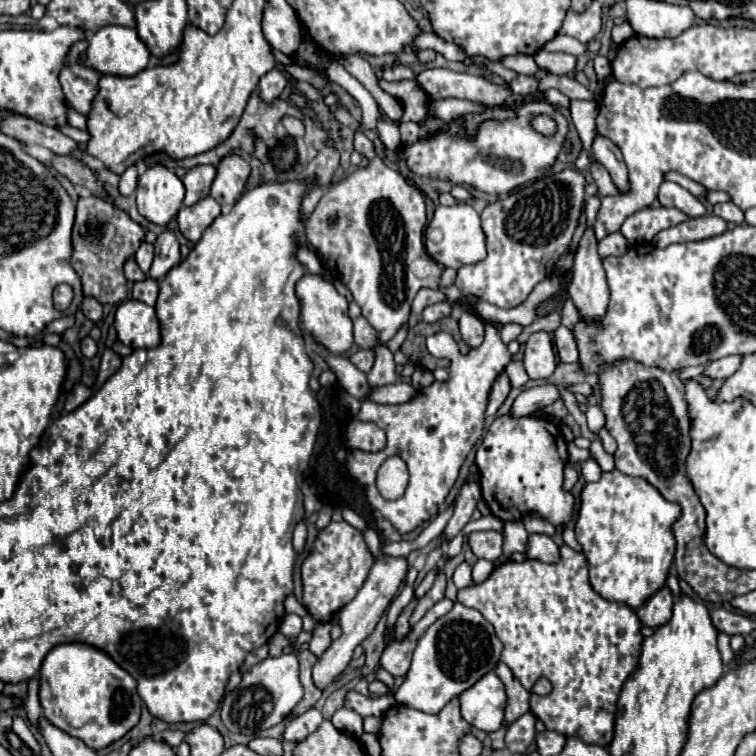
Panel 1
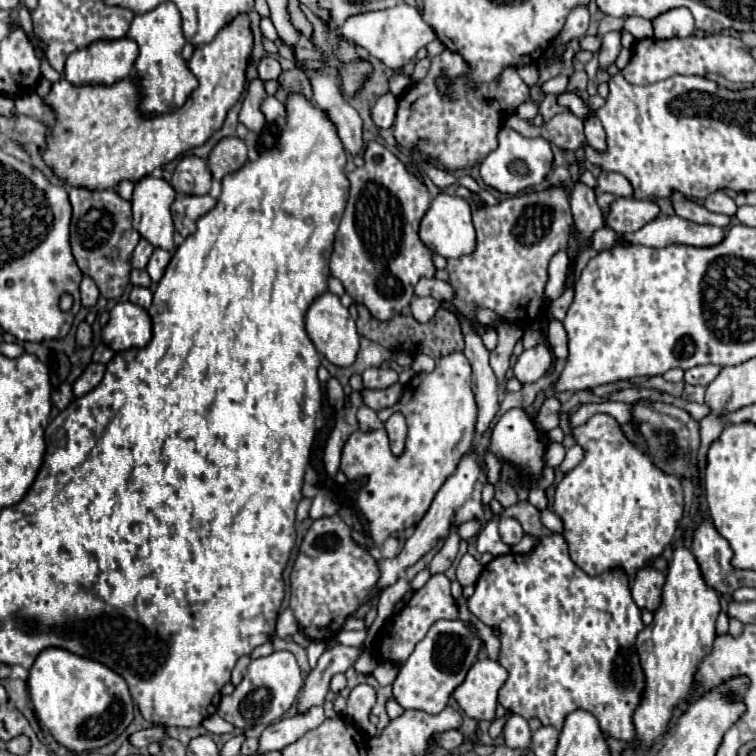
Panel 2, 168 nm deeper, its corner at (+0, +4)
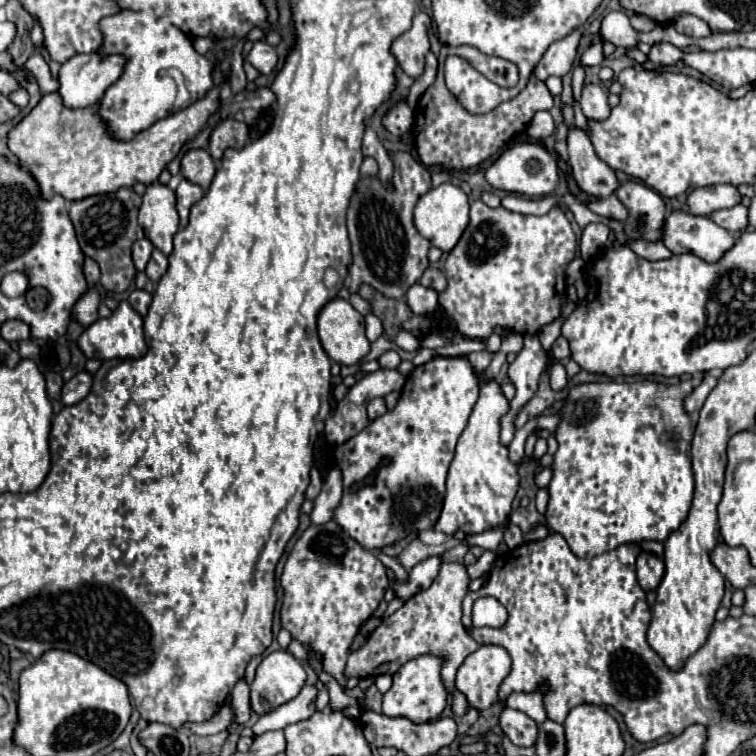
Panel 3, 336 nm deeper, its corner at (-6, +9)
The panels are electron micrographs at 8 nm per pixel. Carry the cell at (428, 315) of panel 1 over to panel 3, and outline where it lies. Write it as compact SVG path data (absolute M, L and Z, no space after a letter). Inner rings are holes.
M416 283L408 289L406 299L408 299L408 307L416 315L430 315L438 309L438 293L428 287L422 287L420 283Z

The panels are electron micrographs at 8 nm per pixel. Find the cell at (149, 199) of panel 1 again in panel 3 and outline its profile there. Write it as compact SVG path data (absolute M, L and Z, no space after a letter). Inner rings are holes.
M152 183L146 187L138 223L156 249L160 249L164 255L172 253L172 239L178 231L178 211L176 195L168 185Z

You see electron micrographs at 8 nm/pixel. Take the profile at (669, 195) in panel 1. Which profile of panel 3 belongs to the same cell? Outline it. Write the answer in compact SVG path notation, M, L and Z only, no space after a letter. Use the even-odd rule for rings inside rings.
M746 205L720 209L720 211L714 211L710 215L710 219L716 225L720 225L720 227L732 231L732 233L738 233L738 231L744 231L746 225L748 225L748 209L746 209Z

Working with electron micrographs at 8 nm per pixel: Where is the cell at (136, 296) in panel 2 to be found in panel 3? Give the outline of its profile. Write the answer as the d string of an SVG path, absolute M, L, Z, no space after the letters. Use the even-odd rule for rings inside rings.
M134 289L134 291L130 293L128 301L130 301L130 305L144 317L144 315L148 313L150 303L152 303L152 295L150 295L148 291L144 291L144 289Z

